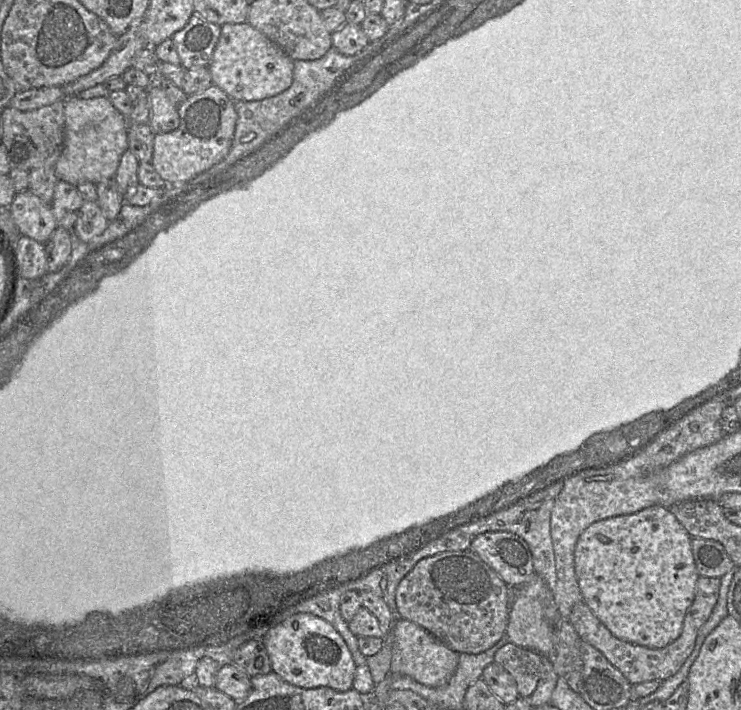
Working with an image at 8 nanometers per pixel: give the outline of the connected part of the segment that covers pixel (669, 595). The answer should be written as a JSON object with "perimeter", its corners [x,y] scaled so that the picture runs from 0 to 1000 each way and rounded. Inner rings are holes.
{"perimeter":[[[895,713],[798,738],[783,754],[775,776],[785,846],[834,900],[879,914],[899,911],[920,890],[945,813],[933,759],[904,717]]]}

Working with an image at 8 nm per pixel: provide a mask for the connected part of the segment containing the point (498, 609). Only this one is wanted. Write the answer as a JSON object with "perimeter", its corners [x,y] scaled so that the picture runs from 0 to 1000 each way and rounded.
{"perimeter":[[[634,773],[603,776],[565,789],[537,823],[533,849],[537,870],[563,879],[607,915],[646,921],[682,893],[687,825]]]}

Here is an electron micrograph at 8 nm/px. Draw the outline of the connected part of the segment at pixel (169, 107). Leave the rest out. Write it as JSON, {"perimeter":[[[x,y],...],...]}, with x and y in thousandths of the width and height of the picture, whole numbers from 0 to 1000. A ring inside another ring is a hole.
{"perimeter":[[[211,117],[197,127],[202,144],[201,176],[208,189],[238,183],[243,173],[240,149],[229,142],[224,131]]]}

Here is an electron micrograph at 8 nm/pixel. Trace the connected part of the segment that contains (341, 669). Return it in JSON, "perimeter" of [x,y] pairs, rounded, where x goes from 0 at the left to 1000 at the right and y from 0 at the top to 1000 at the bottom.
{"perimeter":[[[399,865],[367,885],[354,900],[366,942],[383,959],[406,969],[444,968],[466,975],[476,969],[480,937],[453,886],[421,865]]]}

